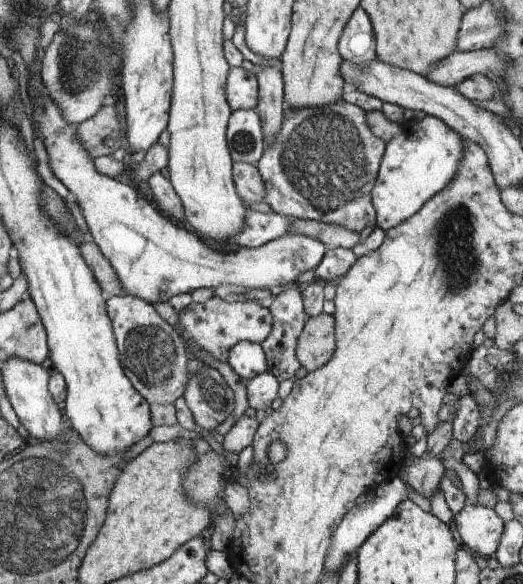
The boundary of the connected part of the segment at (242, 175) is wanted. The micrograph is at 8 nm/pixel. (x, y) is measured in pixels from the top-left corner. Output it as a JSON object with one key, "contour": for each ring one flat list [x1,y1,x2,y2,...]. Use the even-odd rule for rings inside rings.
{"contour":[[234,162,232,173,235,175,237,194,245,199,245,206,253,202,264,202,268,192,257,165]]}

